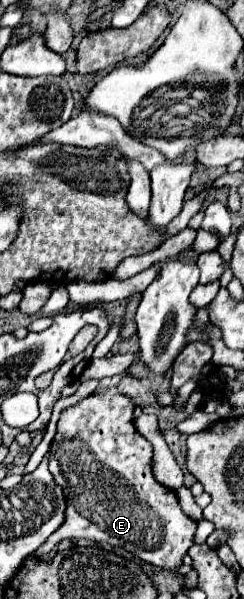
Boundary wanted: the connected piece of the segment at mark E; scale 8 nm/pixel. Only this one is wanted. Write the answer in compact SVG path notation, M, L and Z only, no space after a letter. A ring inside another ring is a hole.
M117 387L91 393L89 397L61 411L57 433L49 449L49 471L55 475L55 481L67 495L67 519L63 527L59 527L59 531L55 531L47 539L47 543L43 543L39 551L35 551L35 559L45 557L63 539L93 539L111 547L123 547L157 567L177 571L183 565L183 555L195 543L193 535L197 523L181 511L175 491L155 481L151 473L153 449L151 443L133 427L133 411L133 401L119 393Z

